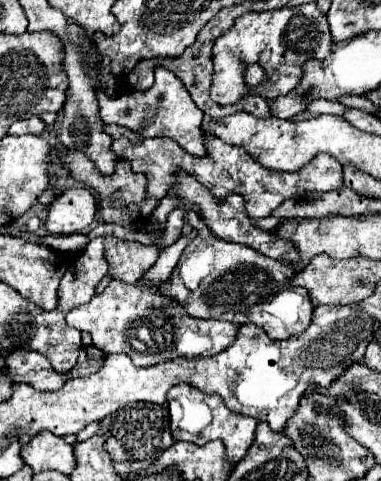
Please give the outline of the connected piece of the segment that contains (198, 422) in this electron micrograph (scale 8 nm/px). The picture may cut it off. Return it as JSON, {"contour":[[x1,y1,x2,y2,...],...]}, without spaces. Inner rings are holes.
{"contour":[[186,382,170,388,168,410,170,410,170,430,172,430,174,440,186,440,186,442,194,442,194,444,206,444,210,440,224,440,226,454,228,454,230,462,234,462,234,464,244,458,246,450,254,442,254,430,258,424,256,418,234,414,232,410,228,410,224,406,224,402,222,402,222,398,218,398,218,394,208,396]]}

